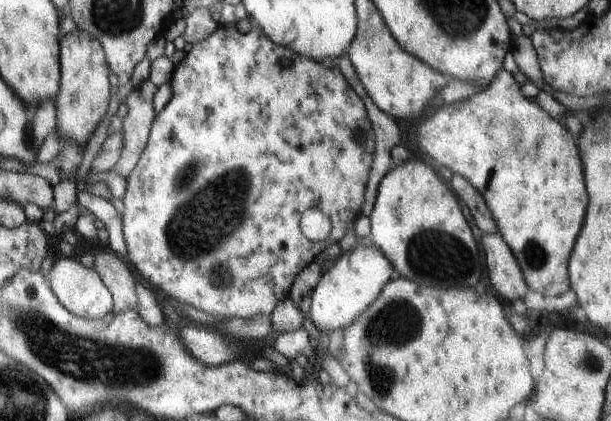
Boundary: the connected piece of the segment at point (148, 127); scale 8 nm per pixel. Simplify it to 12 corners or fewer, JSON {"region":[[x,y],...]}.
{"region":[[149,78],[126,98],[126,146],[118,174],[129,178],[148,146],[159,86]]}

